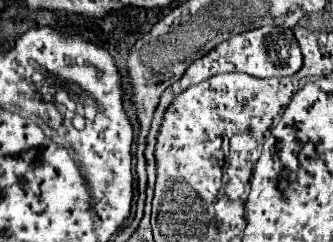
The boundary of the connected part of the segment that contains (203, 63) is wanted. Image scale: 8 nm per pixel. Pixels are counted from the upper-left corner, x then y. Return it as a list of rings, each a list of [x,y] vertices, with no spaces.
[[[263,26],[263,28],[255,28],[237,36],[231,36],[229,40],[221,42],[217,48],[213,48],[211,52],[207,52],[205,56],[201,56],[197,62],[193,62],[185,74],[181,76],[181,80],[177,80],[175,84],[171,84],[163,96],[159,106],[163,106],[163,110],[167,110],[171,106],[171,102],[175,100],[177,94],[181,94],[183,90],[187,90],[189,86],[209,80],[215,74],[223,74],[223,72],[247,72],[249,76],[257,76],[257,78],[269,78],[269,76],[291,76],[295,74],[299,68],[303,66],[303,56],[299,50],[299,44],[293,36],[293,30],[289,28],[279,28],[279,26]]]

